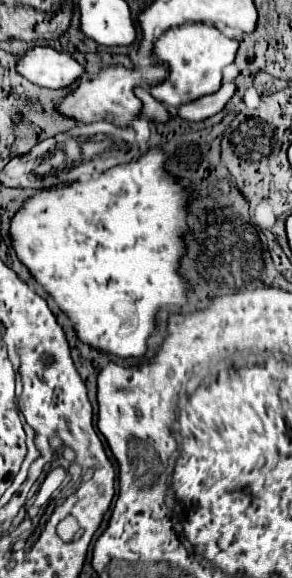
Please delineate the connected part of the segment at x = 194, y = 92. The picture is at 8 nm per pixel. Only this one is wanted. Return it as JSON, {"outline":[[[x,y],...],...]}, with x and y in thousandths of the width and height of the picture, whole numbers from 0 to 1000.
{"outline":[[[616,43],[596,50],[575,50],[534,74],[527,74],[527,99],[534,106],[555,106],[582,112],[582,130],[548,147],[521,151],[521,168],[548,171],[575,185],[610,189],[630,178],[651,178],[692,164],[740,161],[760,147],[760,119],[788,112],[808,99],[815,74],[788,64],[767,64],[733,43]]]}

